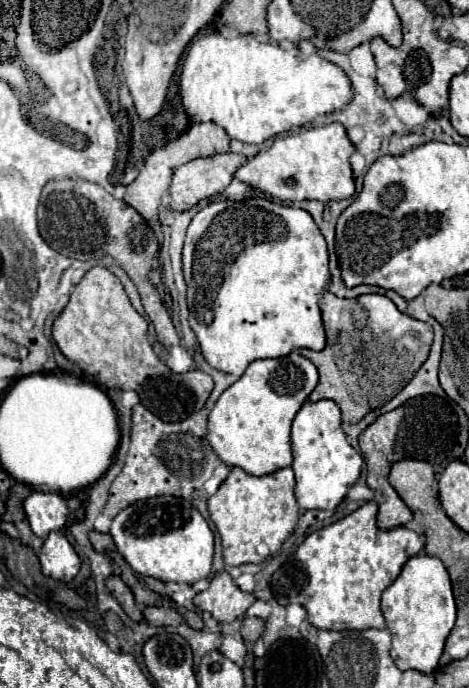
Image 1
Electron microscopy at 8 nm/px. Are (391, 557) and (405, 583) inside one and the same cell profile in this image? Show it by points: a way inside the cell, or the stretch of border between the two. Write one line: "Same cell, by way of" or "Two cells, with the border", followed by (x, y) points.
Two cells, with the border (386, 628), (385, 618), (380, 608), (383, 591), (397, 579), (403, 565), (411, 557), (423, 551)

